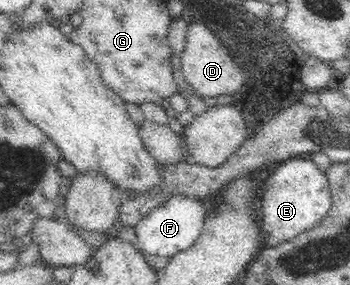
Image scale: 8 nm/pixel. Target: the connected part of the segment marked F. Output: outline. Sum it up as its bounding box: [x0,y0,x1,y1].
[135,196,206,260]

